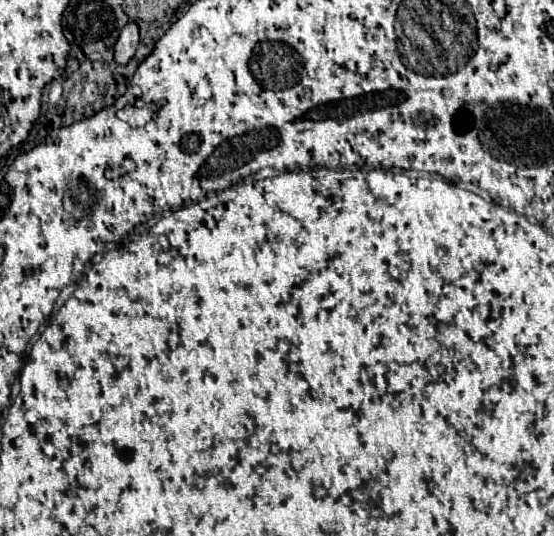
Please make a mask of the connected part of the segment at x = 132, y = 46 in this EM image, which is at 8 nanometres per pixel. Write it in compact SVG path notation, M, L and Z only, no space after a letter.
M128 24L120 32L120 38L114 46L114 60L118 64L128 64L130 58L134 56L134 52L136 52L136 46L138 46L138 26Z

